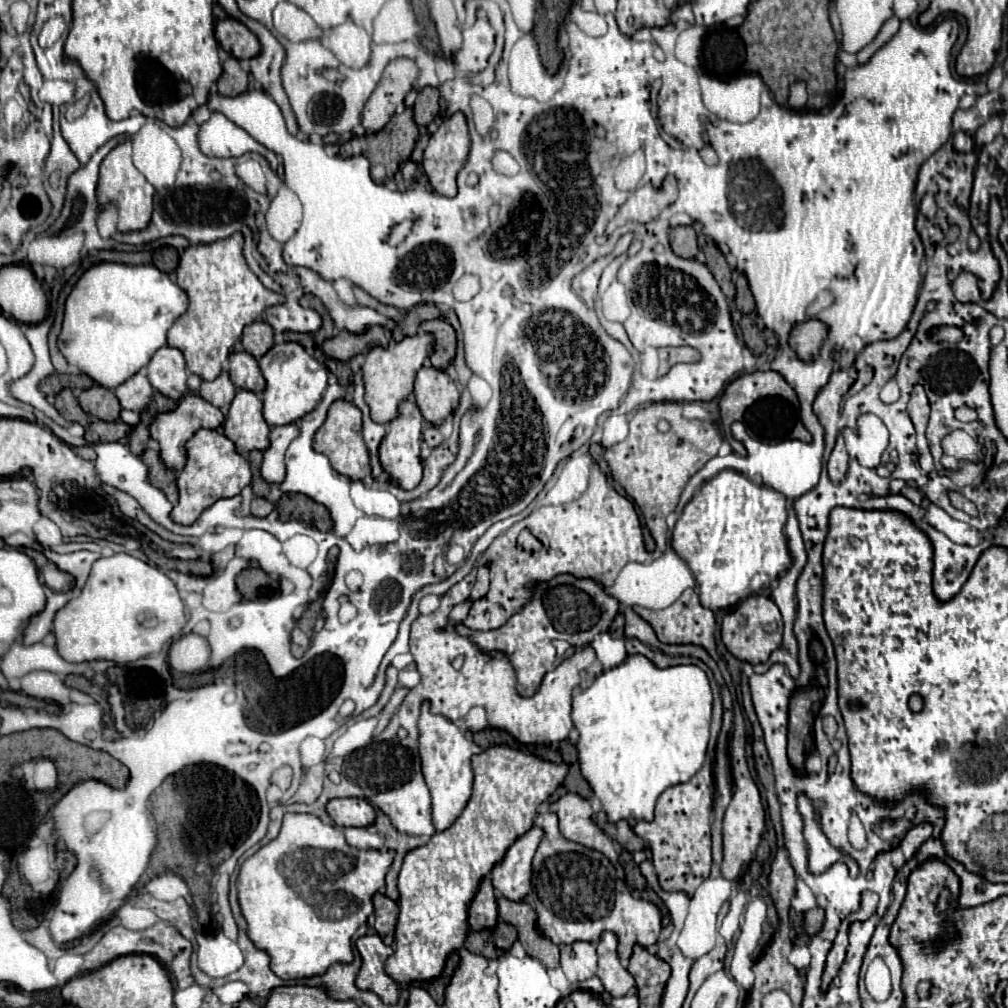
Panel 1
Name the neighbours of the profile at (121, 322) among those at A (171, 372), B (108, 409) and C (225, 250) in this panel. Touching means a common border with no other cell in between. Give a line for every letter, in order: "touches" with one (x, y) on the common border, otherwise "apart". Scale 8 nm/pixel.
A: touches (152, 355)
B: touches (104, 387)
C: touches (181, 313)

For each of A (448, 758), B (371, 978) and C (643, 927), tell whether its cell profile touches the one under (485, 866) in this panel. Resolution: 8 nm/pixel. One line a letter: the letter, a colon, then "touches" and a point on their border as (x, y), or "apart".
A: touches (468, 798)
B: touches (387, 973)
C: touches (534, 818)

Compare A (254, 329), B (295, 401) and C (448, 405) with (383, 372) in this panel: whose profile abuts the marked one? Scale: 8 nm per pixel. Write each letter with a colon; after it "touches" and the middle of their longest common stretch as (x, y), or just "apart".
A: apart
B: apart
C: touches (414, 380)

